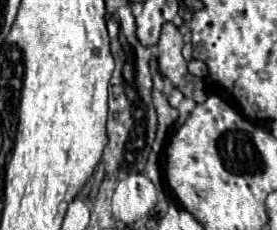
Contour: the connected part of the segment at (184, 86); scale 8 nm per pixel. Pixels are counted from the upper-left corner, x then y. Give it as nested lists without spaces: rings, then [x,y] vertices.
[[[173,23],[163,25],[157,47],[159,47],[161,75],[167,77],[173,83],[173,87],[177,87],[187,99],[193,99],[195,103],[205,101],[207,99],[205,83],[187,71],[187,61],[181,55],[183,35],[179,33],[179,29]]]

